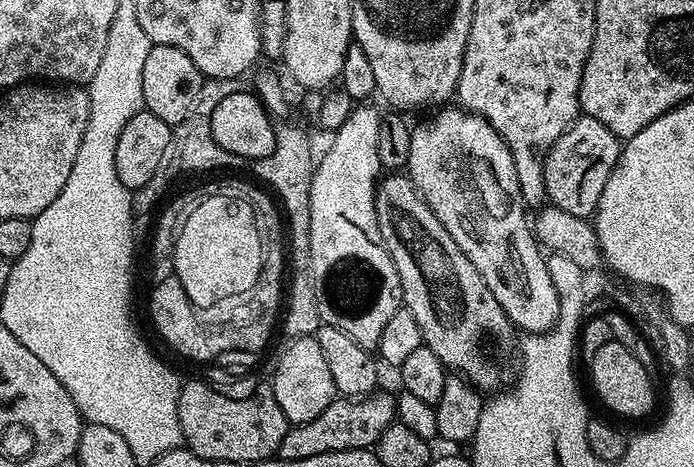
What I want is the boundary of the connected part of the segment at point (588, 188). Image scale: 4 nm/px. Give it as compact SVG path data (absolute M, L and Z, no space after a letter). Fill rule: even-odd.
M581 115L573 124L556 139L551 148L548 149L544 158L544 191L547 199L553 205L566 214L574 214L585 218L591 217L591 212L595 208L601 207L606 190L606 182L614 170L614 166L620 157L621 141L598 118Z

